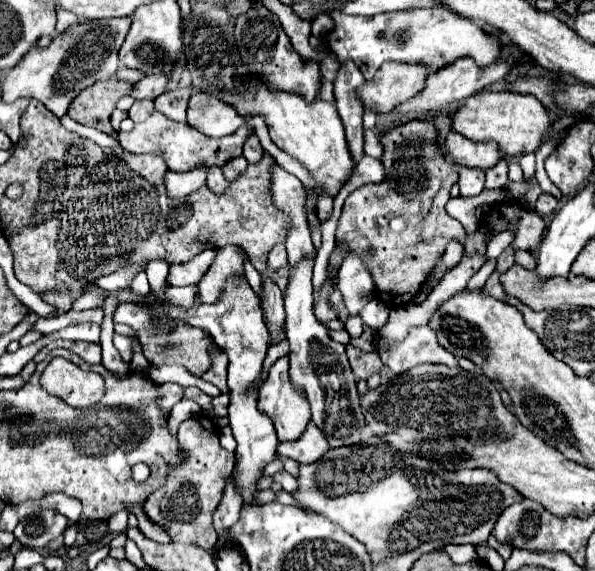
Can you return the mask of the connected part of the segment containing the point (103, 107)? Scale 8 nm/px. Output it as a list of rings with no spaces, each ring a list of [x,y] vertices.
[[[111,76],[109,80],[97,82],[79,92],[71,102],[67,114],[73,120],[93,126],[118,141],[118,132],[112,128],[109,118],[116,108],[117,100],[127,96],[131,90],[131,82],[123,82],[117,76]]]

